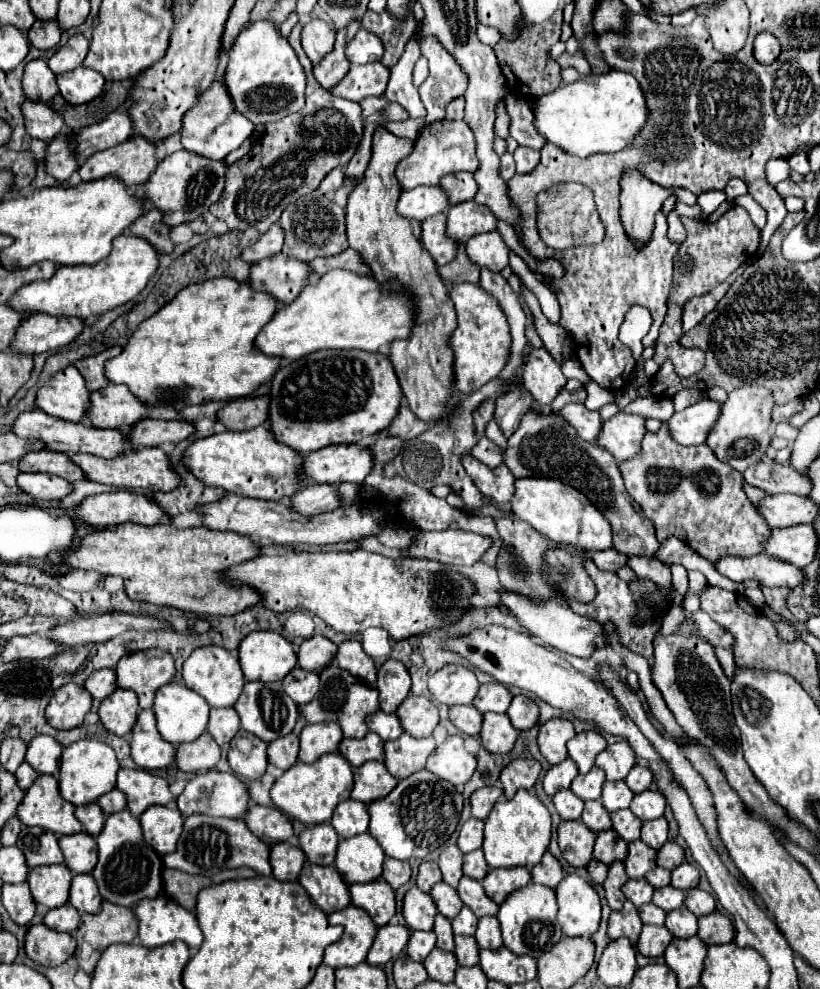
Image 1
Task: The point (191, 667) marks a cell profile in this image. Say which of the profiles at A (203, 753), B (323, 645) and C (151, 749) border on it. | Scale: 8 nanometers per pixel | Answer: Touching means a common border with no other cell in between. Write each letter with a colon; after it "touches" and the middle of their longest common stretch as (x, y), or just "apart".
A: apart
B: apart
C: apart

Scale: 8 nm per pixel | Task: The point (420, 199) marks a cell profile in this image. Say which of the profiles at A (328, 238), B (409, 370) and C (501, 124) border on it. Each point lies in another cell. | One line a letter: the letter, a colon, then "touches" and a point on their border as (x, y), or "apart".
A: apart
B: touches (402, 214)
C: apart

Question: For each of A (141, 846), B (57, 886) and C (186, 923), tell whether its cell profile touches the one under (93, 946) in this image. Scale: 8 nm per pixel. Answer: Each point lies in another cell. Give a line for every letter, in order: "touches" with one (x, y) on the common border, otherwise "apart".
A: touches (118, 904)
B: apart
C: touches (136, 924)

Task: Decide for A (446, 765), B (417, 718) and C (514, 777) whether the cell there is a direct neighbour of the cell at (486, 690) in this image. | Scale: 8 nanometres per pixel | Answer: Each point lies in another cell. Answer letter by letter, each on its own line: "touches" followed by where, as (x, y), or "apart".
A: apart
B: apart
C: apart

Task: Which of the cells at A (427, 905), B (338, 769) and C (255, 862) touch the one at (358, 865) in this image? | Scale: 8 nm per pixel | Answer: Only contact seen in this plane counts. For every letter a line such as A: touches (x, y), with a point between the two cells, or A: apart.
A: apart
B: apart
C: apart

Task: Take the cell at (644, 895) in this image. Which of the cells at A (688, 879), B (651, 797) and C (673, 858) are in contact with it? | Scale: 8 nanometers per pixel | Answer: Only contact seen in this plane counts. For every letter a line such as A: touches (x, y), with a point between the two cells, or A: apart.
A: apart
B: apart
C: apart

